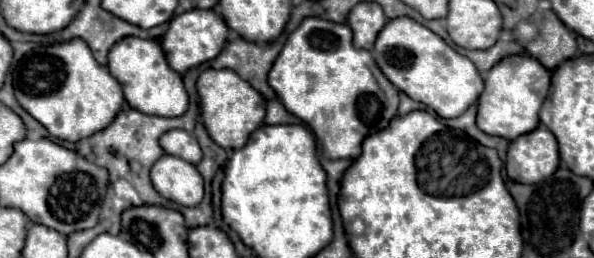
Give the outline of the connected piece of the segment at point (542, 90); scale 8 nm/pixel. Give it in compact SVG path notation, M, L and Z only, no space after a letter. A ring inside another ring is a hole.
M507 56L497 62L485 78L485 90L479 96L477 110L477 126L485 134L501 136L507 140L515 140L521 134L527 134L539 124L539 108L549 90L551 72L543 68L535 58L527 56Z

